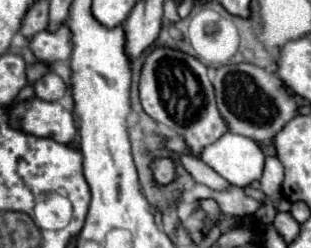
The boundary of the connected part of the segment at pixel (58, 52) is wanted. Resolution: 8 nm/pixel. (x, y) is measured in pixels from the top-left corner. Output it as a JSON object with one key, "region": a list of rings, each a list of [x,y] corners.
{"region":[[[63,24],[57,32],[39,32],[33,38],[27,40],[31,52],[35,54],[37,60],[43,62],[57,62],[57,60],[69,60],[71,56],[71,34],[67,26]]]}

